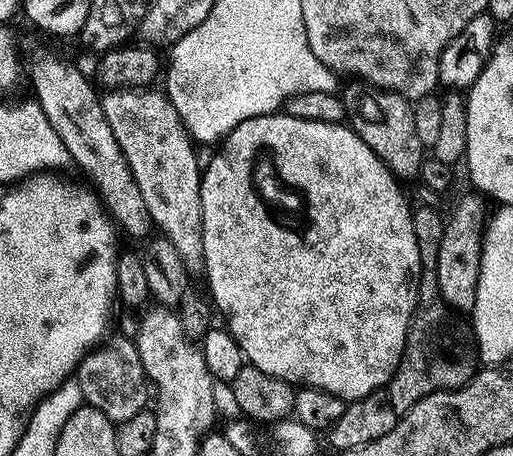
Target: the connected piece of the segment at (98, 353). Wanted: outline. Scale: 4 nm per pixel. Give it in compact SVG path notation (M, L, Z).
M133 342L98 347L81 361L76 380L82 387L84 402L100 410L113 424L120 424L147 408L150 401L150 385L142 367L141 356Z

